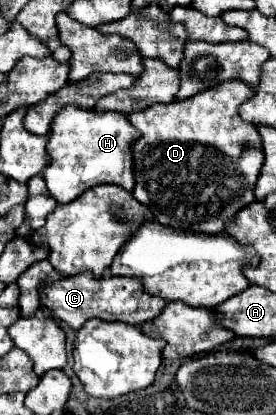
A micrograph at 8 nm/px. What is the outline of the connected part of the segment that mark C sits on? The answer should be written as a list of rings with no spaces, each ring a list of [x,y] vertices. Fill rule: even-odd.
[[[80,273],[74,277],[64,277],[56,283],[44,285],[44,305],[52,311],[54,317],[62,319],[64,323],[68,323],[74,331],[78,331],[88,319],[98,317],[102,321],[124,321],[124,323],[132,323],[132,325],[142,325],[148,323],[150,319],[156,319],[162,311],[162,307],[166,307],[166,299],[150,295],[142,281],[136,277],[104,277],[104,279],[96,279],[90,273]]]

